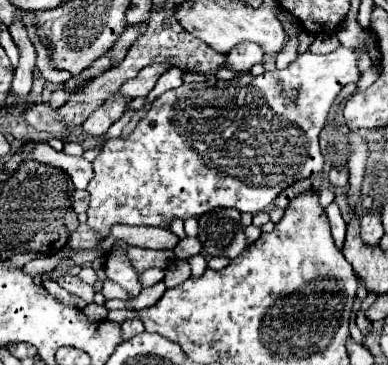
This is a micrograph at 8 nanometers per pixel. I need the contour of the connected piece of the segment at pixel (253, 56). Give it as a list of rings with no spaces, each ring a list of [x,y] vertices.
[[[244,43],[240,45],[240,49],[232,49],[232,53],[228,53],[228,65],[232,69],[232,73],[240,75],[240,73],[248,73],[252,65],[262,61],[264,51],[252,43]]]

